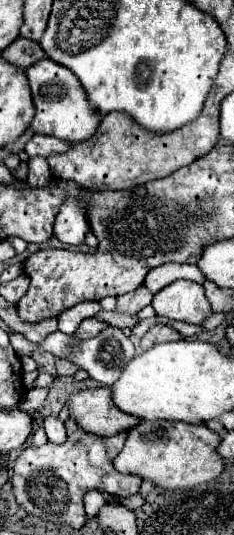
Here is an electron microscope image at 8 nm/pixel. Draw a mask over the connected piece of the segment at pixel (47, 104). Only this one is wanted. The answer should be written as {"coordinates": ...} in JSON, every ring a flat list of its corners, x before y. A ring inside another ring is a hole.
{"coordinates":[[42,58,40,62,32,64,26,70,26,78,36,108,36,114,30,122,30,130,34,134,54,136,66,142,82,142,96,132,96,126,100,124,100,116,96,114,96,110,88,106,88,100,84,98,84,90,80,90,80,82,76,82,76,76,72,76,70,70,64,70,64,66,56,66,48,58]]}

